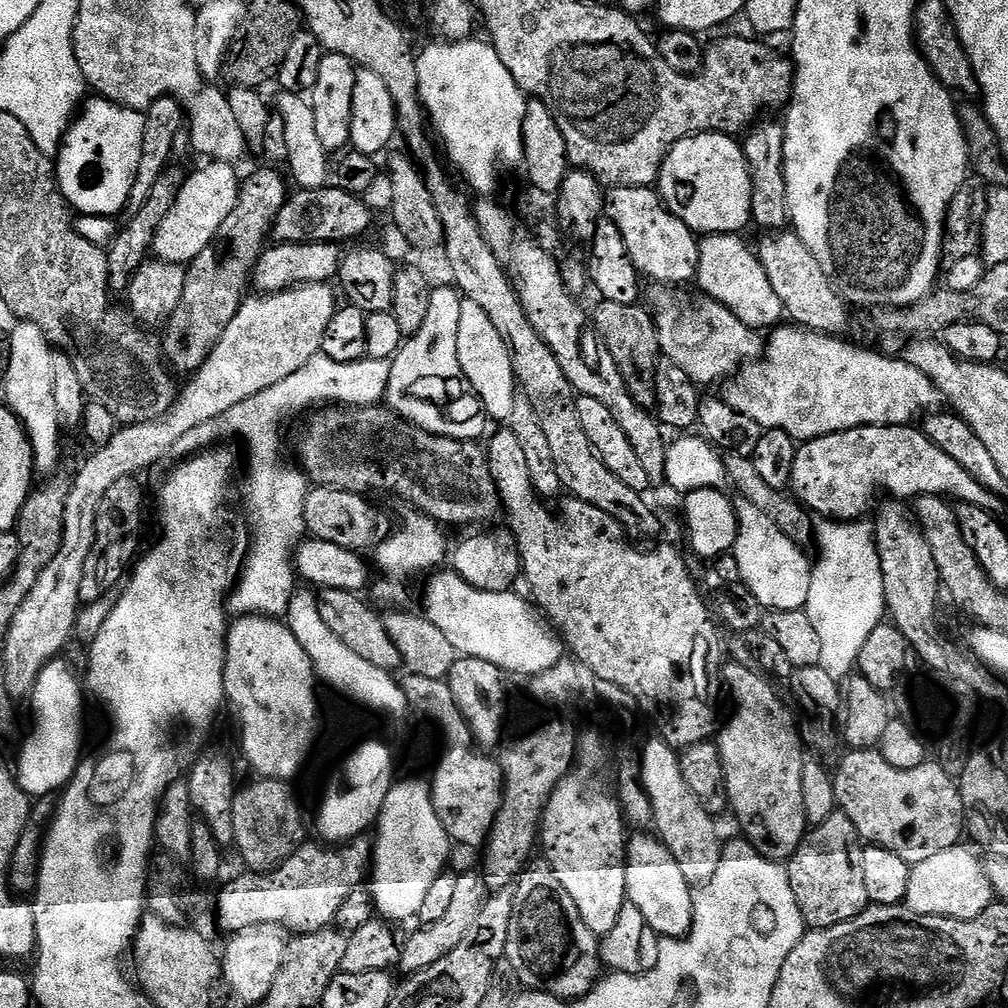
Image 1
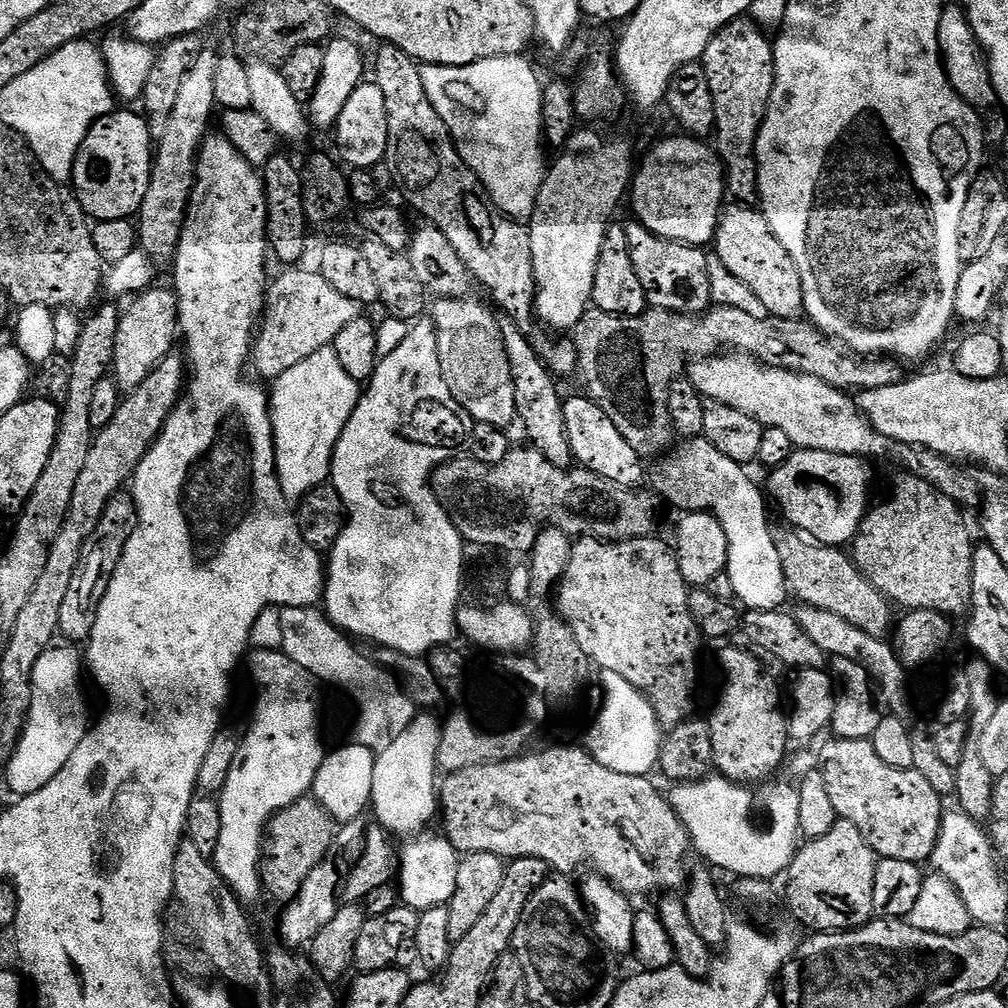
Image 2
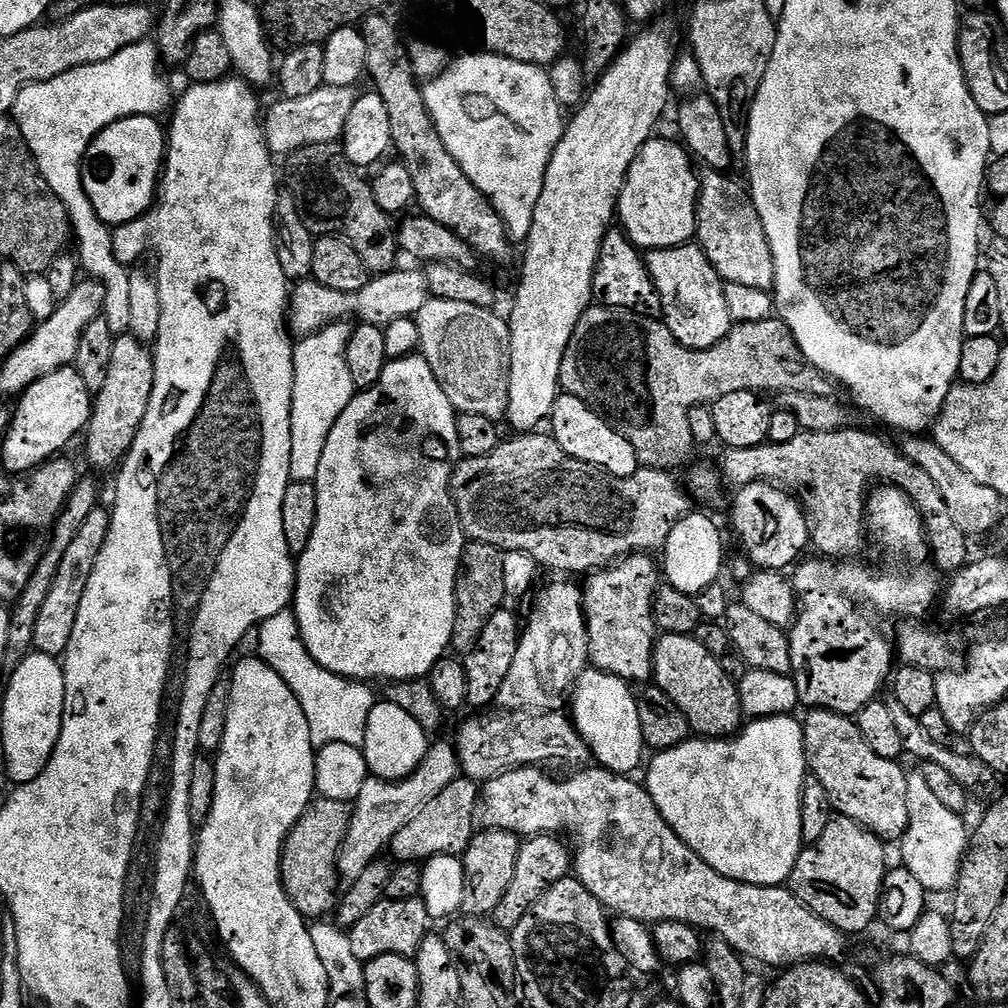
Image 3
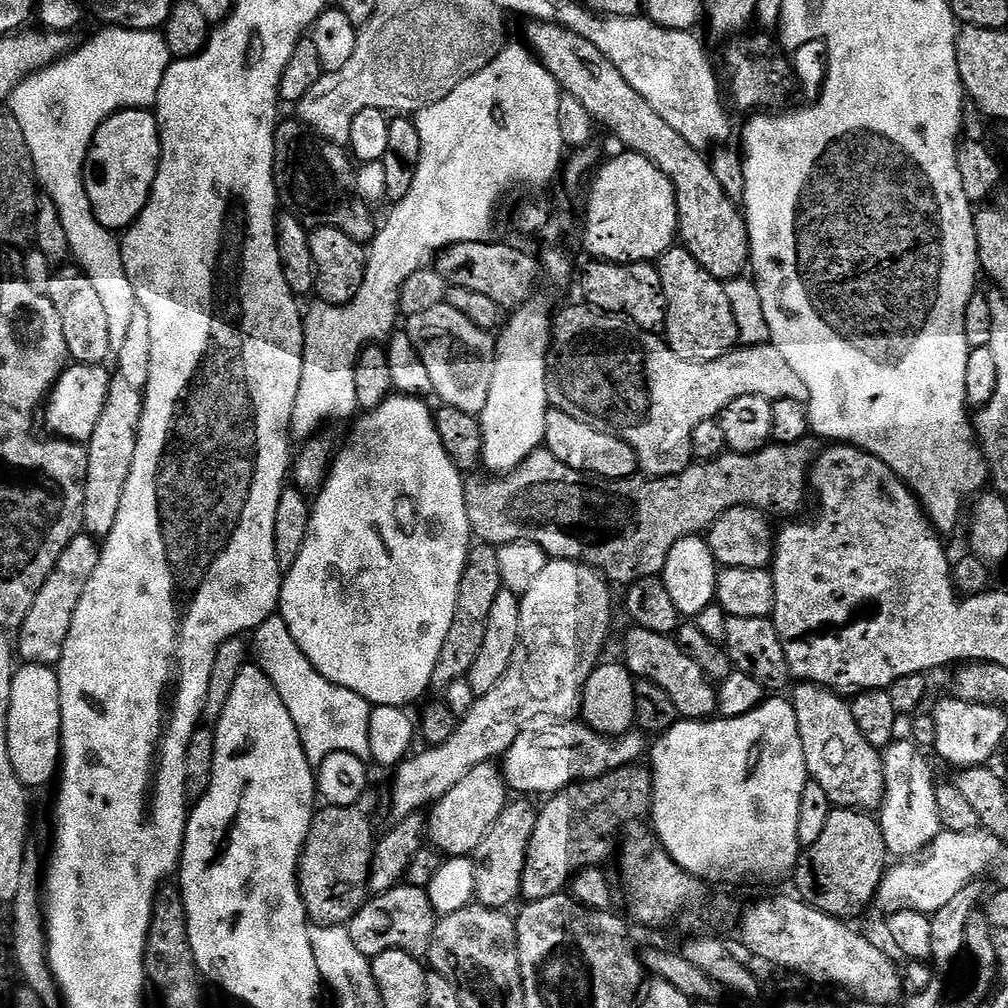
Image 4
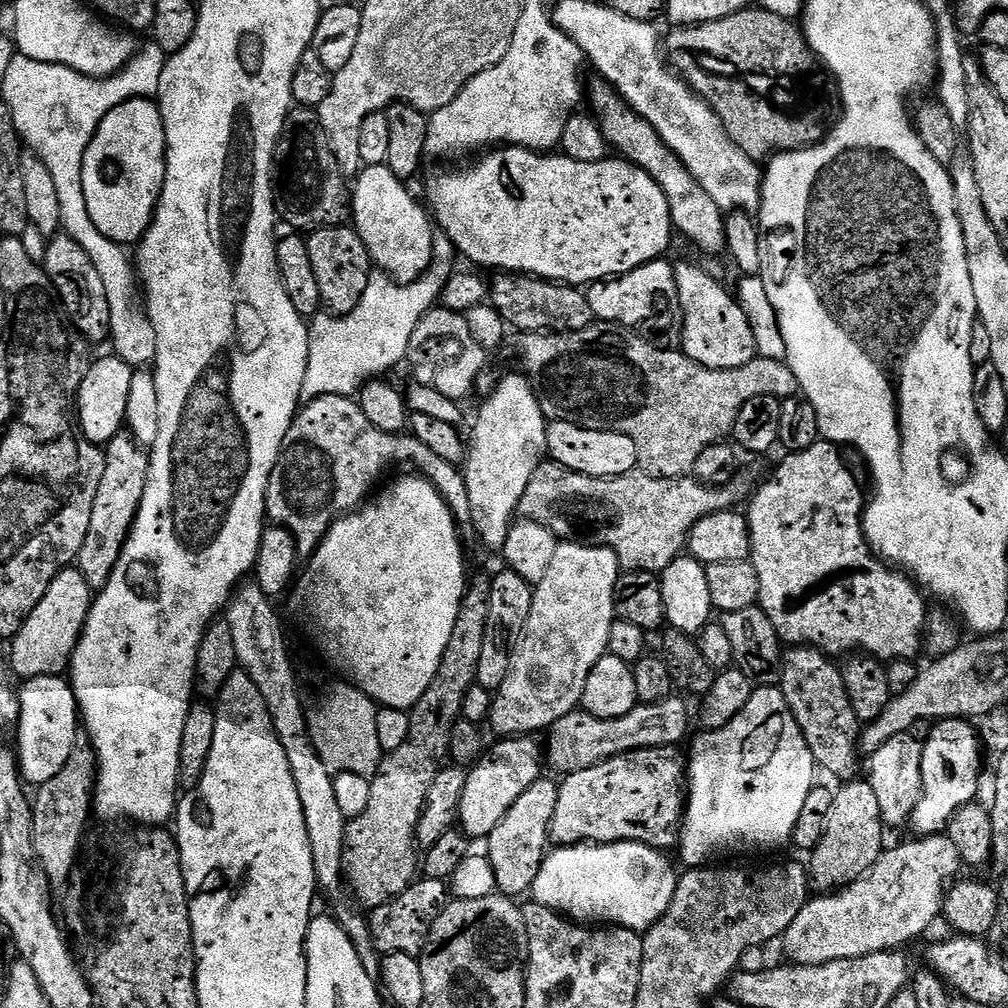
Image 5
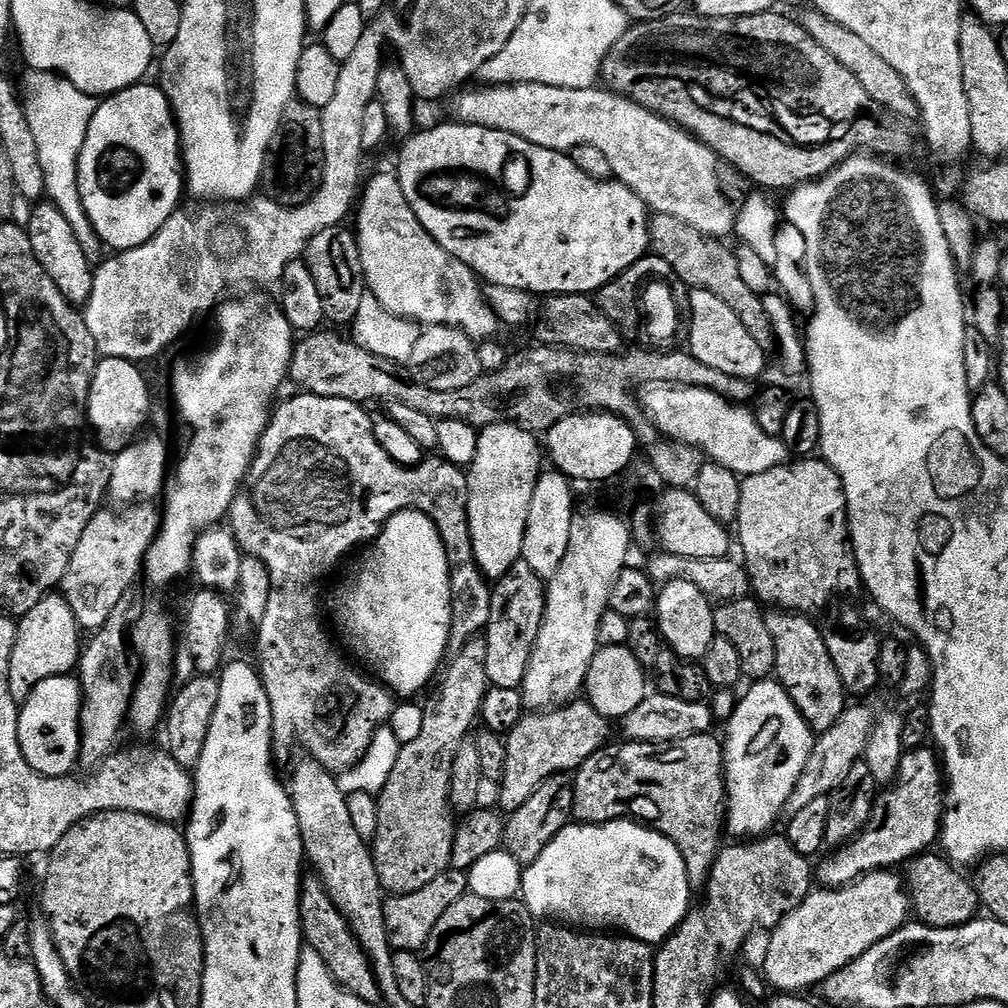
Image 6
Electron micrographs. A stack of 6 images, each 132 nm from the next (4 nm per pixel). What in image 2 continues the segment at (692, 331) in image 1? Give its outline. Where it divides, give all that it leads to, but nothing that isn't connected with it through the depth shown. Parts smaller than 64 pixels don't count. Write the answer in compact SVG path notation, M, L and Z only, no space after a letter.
M729 351L727 354L702 356L687 365L686 375L703 394L705 400L726 402L742 414L750 414L765 428L780 428L790 438L793 449L830 450L832 454L851 456L893 456L905 464L911 475L930 482L946 498L950 498L961 509L969 510L981 503L980 488L975 479L963 472L959 463L949 457L939 456L928 448L917 448L910 444L897 444L883 436L860 413L857 401L847 392L822 382L822 378L803 376L785 368L775 368L755 360L745 352Z

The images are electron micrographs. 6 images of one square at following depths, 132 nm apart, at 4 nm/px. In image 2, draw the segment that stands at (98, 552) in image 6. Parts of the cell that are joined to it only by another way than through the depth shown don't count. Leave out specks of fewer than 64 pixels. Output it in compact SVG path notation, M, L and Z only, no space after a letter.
M149 286L143 292L133 295L130 300L132 305L120 313L111 371L116 387L125 393L142 386L142 382L146 382L146 374L150 374L150 370L173 351L172 343L178 340L178 302L175 291L171 287L156 287Z

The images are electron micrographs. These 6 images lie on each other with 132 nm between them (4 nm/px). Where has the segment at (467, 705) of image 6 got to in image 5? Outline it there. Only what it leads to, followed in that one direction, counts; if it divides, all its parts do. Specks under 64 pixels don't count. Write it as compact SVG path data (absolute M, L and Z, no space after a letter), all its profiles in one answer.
M492 576L471 577L460 604L446 654L438 666L434 682L410 710L409 734L398 750L387 753L371 777L370 802L366 814L347 821L344 826L344 878L347 887L361 900L365 909L386 906L398 898L418 876L416 827L424 809L430 782L449 759L450 734L466 702L466 694L476 683L482 642L486 642L486 622L490 618Z

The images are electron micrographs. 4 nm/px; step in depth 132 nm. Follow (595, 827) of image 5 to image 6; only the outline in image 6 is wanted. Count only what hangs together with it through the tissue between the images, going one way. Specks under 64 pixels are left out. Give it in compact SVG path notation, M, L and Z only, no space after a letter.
M705 734L702 736L691 736L690 738L682 738L674 742L666 742L665 744L637 744L635 742L623 742L624 744L613 743L611 746L605 746L600 751L595 752L591 758L574 773L574 810L573 817L581 824L608 824L612 820L630 820L639 822L645 826L651 826L657 832L661 832L666 838L670 838L678 850L684 855L686 862L686 870L689 877L695 878L700 882L707 881L712 875L712 868L716 865L716 856L719 855L722 847L722 841L726 836L726 821L728 818L728 781L724 770L724 745L721 737L716 734Z

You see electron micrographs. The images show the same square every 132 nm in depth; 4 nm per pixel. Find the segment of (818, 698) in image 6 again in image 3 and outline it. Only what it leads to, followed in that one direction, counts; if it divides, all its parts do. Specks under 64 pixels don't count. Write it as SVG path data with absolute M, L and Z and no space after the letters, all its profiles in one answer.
M814 708L807 713L808 717L803 717L804 725L804 756L808 759L807 771L811 775L818 778L818 782L822 782L822 786L826 790L826 794L832 803L833 813L850 818L854 822L858 822L868 832L873 832L875 836L879 836L885 842L899 841L904 835L904 831L908 828L908 811L906 810L906 782L908 781L908 772L900 769L901 766L897 761L887 760L886 758L878 758L878 754L874 754L874 750L870 750L870 746L866 746L866 738L862 738L862 730L858 730L855 719L850 716L839 716L836 712L828 712L824 708Z

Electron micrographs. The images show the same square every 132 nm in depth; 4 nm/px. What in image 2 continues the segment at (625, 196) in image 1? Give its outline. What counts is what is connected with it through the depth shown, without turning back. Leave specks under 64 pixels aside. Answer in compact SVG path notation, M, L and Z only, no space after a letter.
M639 222L631 223L624 224L626 242L630 245L630 262L634 262L634 271L638 274L638 282L642 282L642 290L646 290L649 305L685 314L707 312L712 304L709 253L704 253L707 251L700 246L679 244L677 240L656 236Z

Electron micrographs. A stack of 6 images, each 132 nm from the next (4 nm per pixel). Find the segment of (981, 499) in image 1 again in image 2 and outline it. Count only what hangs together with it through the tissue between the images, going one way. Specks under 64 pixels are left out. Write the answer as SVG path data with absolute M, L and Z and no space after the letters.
M801 448L799 450L794 450L786 458L786 462L775 465L771 469L772 477L768 480L767 491L770 493L772 491L772 496L776 499L776 504L778 507L784 511L783 519L787 521L789 525L793 528L798 528L800 531L805 532L807 536L813 536L817 542L820 544L831 544L833 546L848 546L853 543L856 539L856 532L860 529L860 524L864 521L865 516L868 514L870 507L870 499L868 500L868 487L872 484L872 468L868 464L869 461L865 459L864 456L851 456L850 454L832 454L830 450L810 450L806 448Z

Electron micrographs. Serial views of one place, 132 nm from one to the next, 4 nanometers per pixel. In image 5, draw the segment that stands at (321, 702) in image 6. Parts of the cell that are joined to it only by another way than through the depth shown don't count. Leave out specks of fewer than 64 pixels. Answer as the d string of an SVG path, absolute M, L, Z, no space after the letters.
M318 396L314 400L307 401L297 411L284 439L284 450L279 462L268 479L267 519L273 525L287 528L296 537L296 551L301 557L311 557L318 545L324 541L324 535L331 530L333 524L341 516L347 516L349 512L356 511L369 499L370 493L381 483L379 482L380 475L392 463L404 464L407 460L416 467L413 469L419 475L425 476L435 486L438 494L442 494L461 533L471 533L473 527L470 490L466 490L466 478L463 471L457 465L438 458L438 454L433 454L426 446L422 446L422 442L418 442L418 438L414 435L380 432L378 426L373 426L370 418L362 414L359 403L347 396Z

